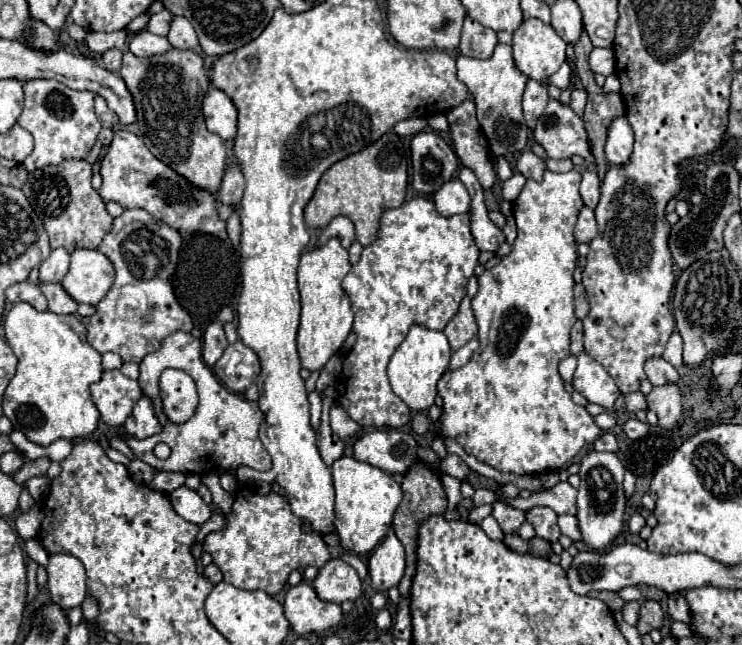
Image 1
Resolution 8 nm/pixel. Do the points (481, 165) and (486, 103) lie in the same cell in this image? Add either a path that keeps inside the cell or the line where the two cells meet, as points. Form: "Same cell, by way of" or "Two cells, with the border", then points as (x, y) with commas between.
Two cells, with the border (469, 96), (475, 103), (476, 117), (481, 132), (485, 136), (488, 151), (495, 162)

